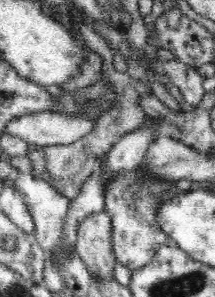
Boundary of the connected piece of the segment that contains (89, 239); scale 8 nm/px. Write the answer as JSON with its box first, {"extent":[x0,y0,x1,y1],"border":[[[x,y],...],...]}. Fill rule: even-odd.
{"extent":[75,210,115,279],"border":[[[106,210],[86,216],[78,224],[75,252],[94,279],[114,279],[115,255],[112,250],[112,223]]]}

